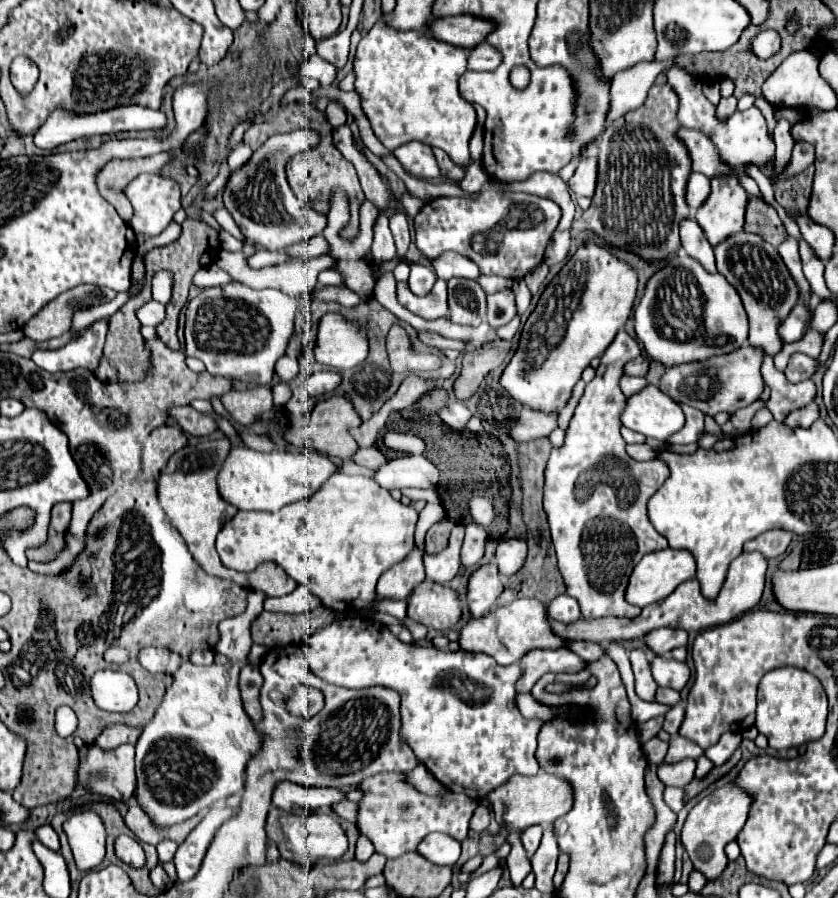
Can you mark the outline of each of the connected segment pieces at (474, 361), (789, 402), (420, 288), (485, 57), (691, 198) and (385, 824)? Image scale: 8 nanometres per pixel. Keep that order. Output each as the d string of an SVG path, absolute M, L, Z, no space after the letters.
M501 338L487 342L477 350L467 352L463 358L461 376L455 380L455 396L459 400L469 400L483 382L483 378L495 368L499 368L509 352L511 352L511 342Z
M765 356L763 360L761 374L763 374L765 384L771 390L767 408L771 410L777 422L783 422L783 418L787 418L791 410L799 410L807 406L809 402L813 402L815 398L815 384L811 380L803 380L799 384L787 382L785 374L775 368L774 361L769 356Z
M401 258L401 260L407 262L409 268L411 268L411 276L409 276L409 280L407 280L409 290L411 290L413 294L425 296L425 294L433 288L433 284L435 284L435 280L437 280L437 274L433 272L433 268L425 266L425 264L417 264L417 262L411 262L411 260L407 260L407 258Z
M487 42L479 44L477 48L471 50L469 54L469 70L495 70L501 62L499 50L495 50L493 46L487 46Z
M691 172L689 174L689 180L687 180L687 194L685 194L685 200L687 200L687 206L691 212L695 212L709 196L709 178L699 174L699 172Z
M381 772L359 784L365 798L359 802L357 828L367 836L379 854L385 858L399 858L413 852L417 844L431 832L445 832L463 842L469 836L469 820L477 808L477 800L465 794L447 794L445 798L429 798L419 794L405 782L403 772Z

